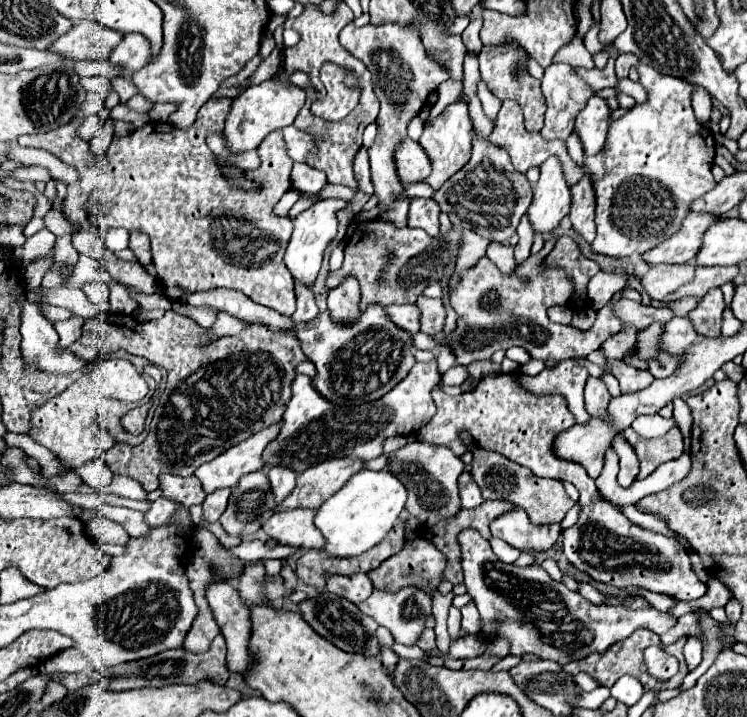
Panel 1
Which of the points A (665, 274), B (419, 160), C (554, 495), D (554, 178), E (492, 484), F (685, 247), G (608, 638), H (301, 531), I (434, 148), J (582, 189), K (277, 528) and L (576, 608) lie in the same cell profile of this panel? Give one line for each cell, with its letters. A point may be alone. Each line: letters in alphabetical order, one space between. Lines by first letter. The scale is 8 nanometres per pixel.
A
B
C E
D
F
G L
H K
I
J

